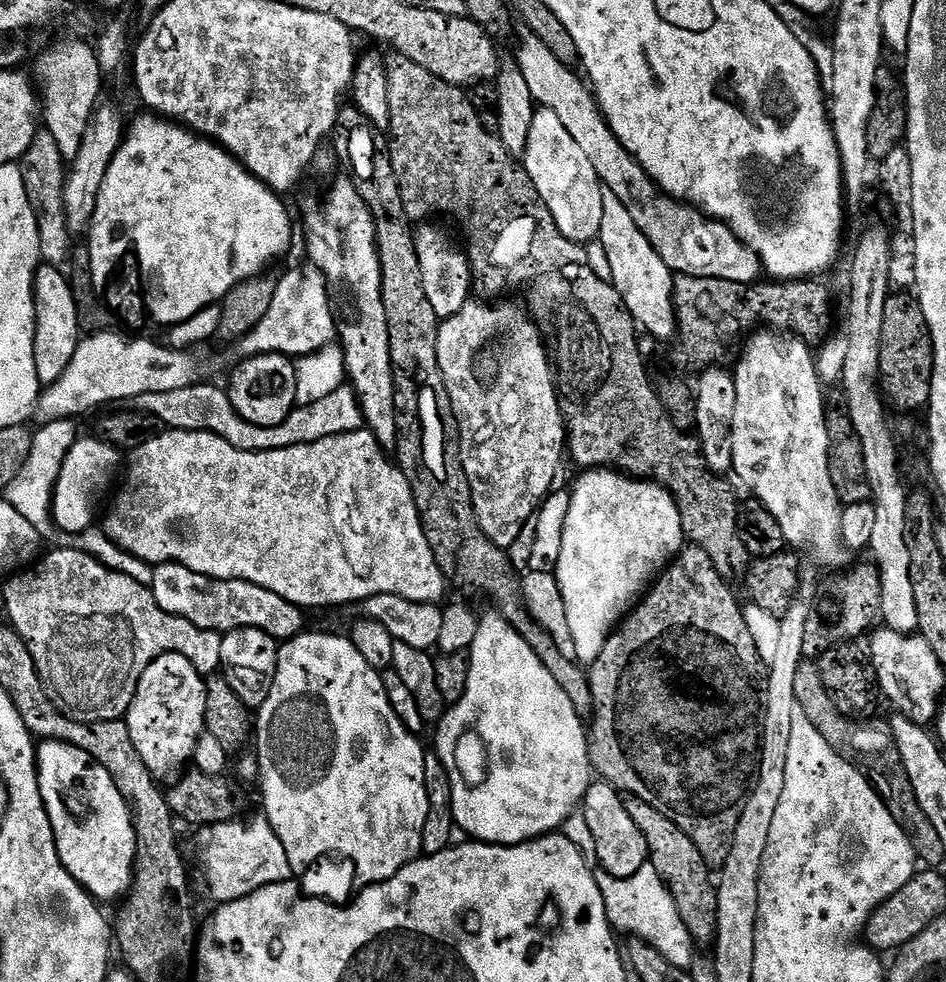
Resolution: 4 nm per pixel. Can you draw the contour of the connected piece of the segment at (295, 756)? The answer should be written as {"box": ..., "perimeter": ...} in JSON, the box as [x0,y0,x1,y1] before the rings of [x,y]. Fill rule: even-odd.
{"box":[254,631,431,884],"perimeter":[[[301,631],[290,640],[279,645],[277,654],[277,668],[273,678],[273,685],[266,697],[266,702],[254,716],[254,755],[260,764],[258,785],[264,791],[263,815],[268,817],[274,834],[278,834],[278,842],[286,846],[286,858],[290,858],[293,873],[303,874],[310,866],[310,861],[316,860],[320,852],[348,852],[356,864],[360,864],[360,876],[365,876],[373,884],[380,884],[388,880],[398,870],[402,870],[411,860],[421,855],[423,846],[423,826],[426,824],[431,804],[428,801],[426,782],[426,766],[424,757],[426,748],[420,745],[421,737],[412,732],[398,718],[393,710],[388,695],[384,689],[383,675],[358,654],[358,646],[354,646],[347,635],[331,636],[328,632]]]}

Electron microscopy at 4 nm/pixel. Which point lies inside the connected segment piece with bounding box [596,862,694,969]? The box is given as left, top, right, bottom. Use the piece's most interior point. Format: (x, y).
(641, 905)

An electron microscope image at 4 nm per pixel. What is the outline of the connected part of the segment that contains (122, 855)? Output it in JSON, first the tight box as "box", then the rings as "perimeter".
{"box":[36,740,136,901],"perimeter":[[[57,740],[43,741],[36,750],[36,769],[42,798],[50,814],[50,826],[54,830],[58,858],[62,866],[84,887],[84,891],[97,901],[127,897],[132,887],[132,875],[136,867],[136,835],[132,825],[132,809],[118,794],[114,778],[86,750]]]}

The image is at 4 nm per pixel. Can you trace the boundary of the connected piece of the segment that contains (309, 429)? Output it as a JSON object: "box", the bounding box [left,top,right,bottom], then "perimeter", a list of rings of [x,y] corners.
{"box":[134,383,364,452],"perimeter":[[[208,383],[191,384],[182,390],[142,394],[134,401],[135,411],[147,412],[161,425],[172,430],[218,434],[218,438],[226,438],[230,446],[238,446],[238,450],[247,452],[265,452],[266,450],[282,450],[290,446],[302,446],[310,442],[318,442],[322,438],[361,431],[364,424],[364,412],[360,408],[360,399],[356,397],[356,389],[351,386],[334,390],[334,394],[326,394],[326,398],[318,398],[318,402],[310,402],[293,408],[286,422],[278,422],[278,426],[254,426],[254,422],[246,422],[242,414],[234,410],[232,400],[223,387],[215,388],[214,385]]]}

